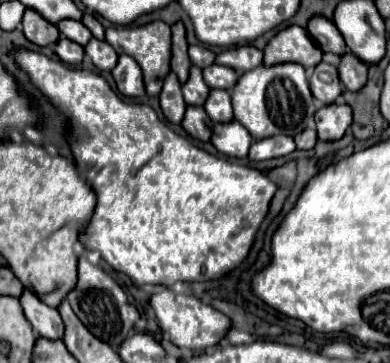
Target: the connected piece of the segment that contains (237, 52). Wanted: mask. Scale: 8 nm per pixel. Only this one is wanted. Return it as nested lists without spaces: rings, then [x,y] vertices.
[[[240,45],[240,47],[230,47],[222,53],[216,55],[216,63],[228,65],[238,71],[248,71],[256,65],[262,63],[262,51],[254,45]]]

